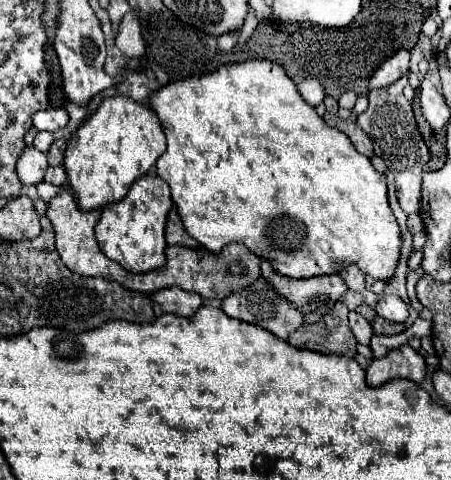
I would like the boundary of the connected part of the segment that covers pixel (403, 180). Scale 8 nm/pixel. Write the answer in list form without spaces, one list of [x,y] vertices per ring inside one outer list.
[[[408,76],[400,78],[396,84],[370,90],[368,92],[368,108],[364,114],[358,116],[358,126],[368,134],[374,146],[374,154],[380,156],[390,172],[396,178],[396,194],[400,208],[406,214],[414,214],[420,210],[420,182],[422,182],[422,170],[426,162],[430,160],[430,152],[416,128],[416,120],[412,114],[410,102],[404,98],[402,90],[408,84]]]

